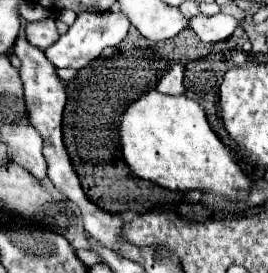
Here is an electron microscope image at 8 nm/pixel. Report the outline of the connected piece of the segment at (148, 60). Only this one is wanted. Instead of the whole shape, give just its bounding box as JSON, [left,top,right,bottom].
[63,26,243,212]

